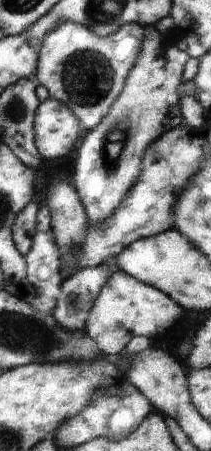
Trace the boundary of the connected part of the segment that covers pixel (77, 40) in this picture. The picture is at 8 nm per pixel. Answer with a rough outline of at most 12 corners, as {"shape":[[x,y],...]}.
{"shape":[[64,21],[36,79],[90,131],[122,92],[145,27]]}

